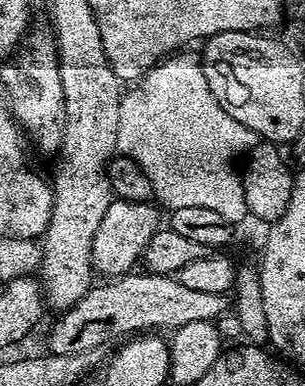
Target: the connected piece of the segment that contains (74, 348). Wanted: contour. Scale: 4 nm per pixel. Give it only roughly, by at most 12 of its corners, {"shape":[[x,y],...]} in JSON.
{"shape":[[175,276],[93,286],[48,335],[89,354],[118,337],[221,320],[228,299]]}

